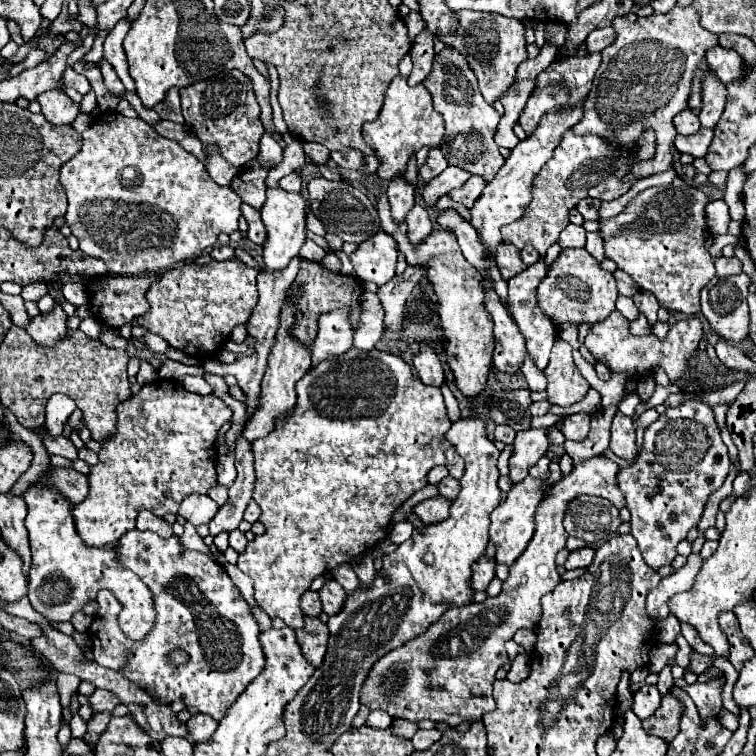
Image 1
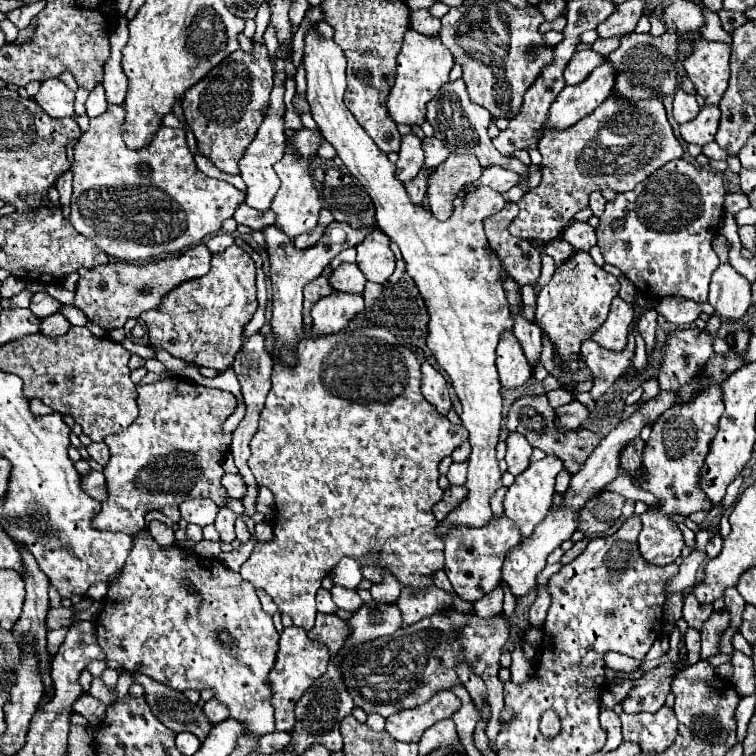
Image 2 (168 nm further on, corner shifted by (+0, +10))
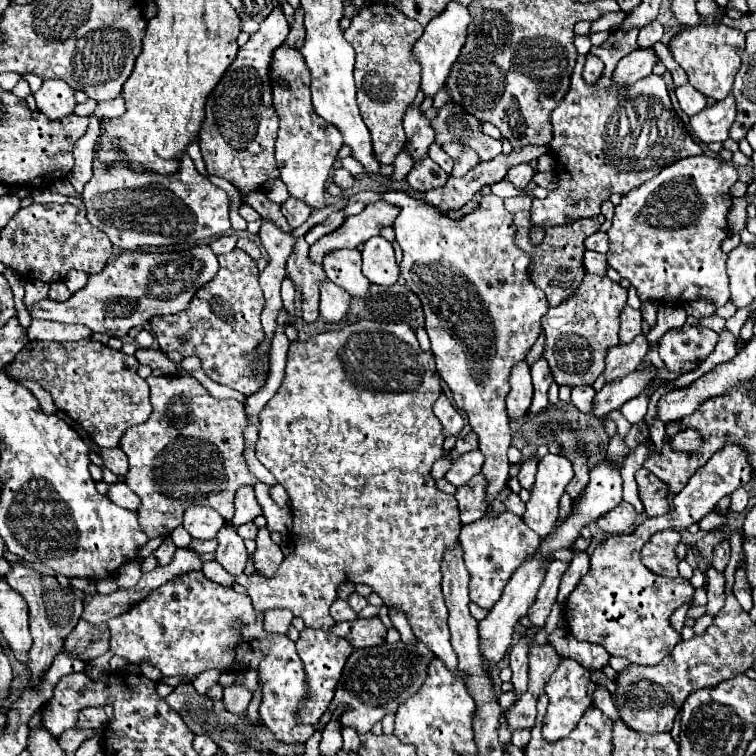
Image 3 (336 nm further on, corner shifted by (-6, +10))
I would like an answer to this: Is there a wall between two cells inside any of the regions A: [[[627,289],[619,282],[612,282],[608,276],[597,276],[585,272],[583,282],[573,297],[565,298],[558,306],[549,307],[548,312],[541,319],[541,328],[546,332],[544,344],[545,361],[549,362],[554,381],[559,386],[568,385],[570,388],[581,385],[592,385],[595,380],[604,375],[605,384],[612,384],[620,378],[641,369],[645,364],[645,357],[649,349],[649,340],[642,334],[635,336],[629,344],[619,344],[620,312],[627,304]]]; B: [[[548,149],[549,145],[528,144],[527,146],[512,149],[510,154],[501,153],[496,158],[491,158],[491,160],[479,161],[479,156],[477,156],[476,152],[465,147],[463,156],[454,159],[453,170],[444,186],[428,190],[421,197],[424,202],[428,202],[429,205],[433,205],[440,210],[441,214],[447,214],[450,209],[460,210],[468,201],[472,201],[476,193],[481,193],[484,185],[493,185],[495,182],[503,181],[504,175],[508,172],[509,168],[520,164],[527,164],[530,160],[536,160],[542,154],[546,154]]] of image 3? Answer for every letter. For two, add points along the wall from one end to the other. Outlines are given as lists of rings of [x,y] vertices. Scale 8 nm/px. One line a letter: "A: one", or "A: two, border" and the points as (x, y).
A: two, border (619, 344), (613, 345), (604, 354), (603, 373)
B: two, border (478, 160), (463, 175), (450, 175)

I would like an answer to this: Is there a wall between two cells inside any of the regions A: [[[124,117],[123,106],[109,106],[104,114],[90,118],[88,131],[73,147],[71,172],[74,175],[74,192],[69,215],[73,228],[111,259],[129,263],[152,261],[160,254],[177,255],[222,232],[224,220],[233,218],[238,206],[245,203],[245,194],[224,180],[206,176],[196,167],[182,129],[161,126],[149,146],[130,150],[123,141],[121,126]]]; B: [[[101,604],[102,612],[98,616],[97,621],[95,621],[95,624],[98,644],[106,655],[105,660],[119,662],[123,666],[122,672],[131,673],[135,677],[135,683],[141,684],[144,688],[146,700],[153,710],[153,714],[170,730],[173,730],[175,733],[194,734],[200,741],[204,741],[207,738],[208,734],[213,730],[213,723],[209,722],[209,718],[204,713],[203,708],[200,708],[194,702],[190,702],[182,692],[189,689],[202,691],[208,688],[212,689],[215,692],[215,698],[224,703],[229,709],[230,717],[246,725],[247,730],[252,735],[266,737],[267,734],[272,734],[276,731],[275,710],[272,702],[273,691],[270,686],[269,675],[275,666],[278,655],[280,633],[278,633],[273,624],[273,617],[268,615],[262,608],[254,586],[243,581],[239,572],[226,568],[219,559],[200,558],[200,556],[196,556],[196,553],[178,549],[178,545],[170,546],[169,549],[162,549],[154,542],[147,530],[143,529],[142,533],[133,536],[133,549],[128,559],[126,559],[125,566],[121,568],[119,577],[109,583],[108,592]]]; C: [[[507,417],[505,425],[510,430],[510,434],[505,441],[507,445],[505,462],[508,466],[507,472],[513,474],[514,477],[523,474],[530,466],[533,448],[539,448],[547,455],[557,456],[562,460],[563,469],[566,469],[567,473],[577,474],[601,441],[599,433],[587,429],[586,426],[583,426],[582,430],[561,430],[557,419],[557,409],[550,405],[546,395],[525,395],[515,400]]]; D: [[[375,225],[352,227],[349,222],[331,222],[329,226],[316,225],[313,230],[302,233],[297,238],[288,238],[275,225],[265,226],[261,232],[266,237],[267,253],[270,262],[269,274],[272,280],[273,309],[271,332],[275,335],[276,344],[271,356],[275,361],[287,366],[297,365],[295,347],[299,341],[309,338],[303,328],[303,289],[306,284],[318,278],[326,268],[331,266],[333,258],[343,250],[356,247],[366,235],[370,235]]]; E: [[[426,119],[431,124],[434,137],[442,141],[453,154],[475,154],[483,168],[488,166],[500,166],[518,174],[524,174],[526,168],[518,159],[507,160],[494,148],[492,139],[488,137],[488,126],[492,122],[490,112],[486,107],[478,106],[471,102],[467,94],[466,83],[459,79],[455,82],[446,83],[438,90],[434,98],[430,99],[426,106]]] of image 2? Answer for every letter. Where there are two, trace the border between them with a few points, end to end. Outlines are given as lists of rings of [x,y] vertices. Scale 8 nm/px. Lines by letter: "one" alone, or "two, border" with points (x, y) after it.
A: one
B: two, border (132, 674), (134, 672), (144, 673), (181, 692)
C: two, border (510, 433), (512, 431), (520, 433), (533, 447)
D: two, border (325, 226), (321, 236), (308, 247), (298, 250), (293, 245), (293, 239)
E: one

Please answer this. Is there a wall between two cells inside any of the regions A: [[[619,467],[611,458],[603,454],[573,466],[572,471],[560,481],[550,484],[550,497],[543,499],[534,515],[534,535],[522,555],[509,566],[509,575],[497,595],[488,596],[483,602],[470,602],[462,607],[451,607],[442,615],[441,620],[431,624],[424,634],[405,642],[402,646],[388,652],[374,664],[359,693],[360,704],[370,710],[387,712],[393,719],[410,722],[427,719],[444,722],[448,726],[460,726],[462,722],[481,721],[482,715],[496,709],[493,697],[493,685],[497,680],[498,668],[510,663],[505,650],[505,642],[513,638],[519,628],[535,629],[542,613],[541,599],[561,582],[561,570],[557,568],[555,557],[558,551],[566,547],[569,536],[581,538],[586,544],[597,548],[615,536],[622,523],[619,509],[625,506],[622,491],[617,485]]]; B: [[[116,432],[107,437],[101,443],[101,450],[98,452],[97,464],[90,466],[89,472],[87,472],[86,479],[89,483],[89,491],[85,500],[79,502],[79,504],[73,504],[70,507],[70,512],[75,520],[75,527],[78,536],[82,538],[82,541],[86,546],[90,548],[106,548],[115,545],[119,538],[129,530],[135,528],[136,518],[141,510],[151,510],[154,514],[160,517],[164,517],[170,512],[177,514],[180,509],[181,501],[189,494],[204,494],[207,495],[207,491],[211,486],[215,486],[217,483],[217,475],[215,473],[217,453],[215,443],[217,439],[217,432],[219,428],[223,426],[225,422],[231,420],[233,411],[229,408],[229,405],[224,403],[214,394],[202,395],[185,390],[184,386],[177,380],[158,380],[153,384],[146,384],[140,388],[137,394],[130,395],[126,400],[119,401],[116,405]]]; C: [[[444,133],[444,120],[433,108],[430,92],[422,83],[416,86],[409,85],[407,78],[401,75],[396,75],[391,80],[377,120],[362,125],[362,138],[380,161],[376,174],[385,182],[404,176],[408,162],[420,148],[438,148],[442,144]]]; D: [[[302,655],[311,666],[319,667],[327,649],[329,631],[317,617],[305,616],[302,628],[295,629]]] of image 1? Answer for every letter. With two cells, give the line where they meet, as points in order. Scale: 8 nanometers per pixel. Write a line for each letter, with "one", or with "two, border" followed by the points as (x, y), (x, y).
A: two, border (619, 508), (597, 495), (576, 495), (566, 505), (562, 517), (562, 524), (568, 536)
B: one
C: one
D: one

